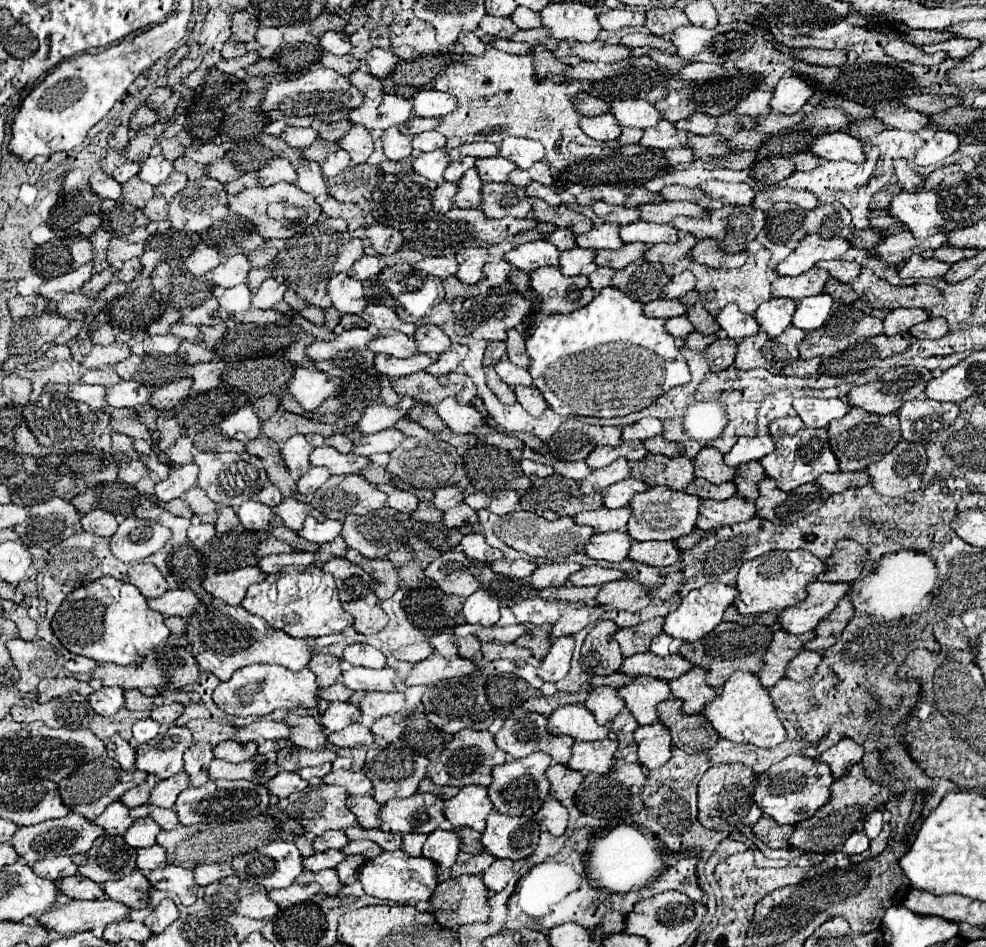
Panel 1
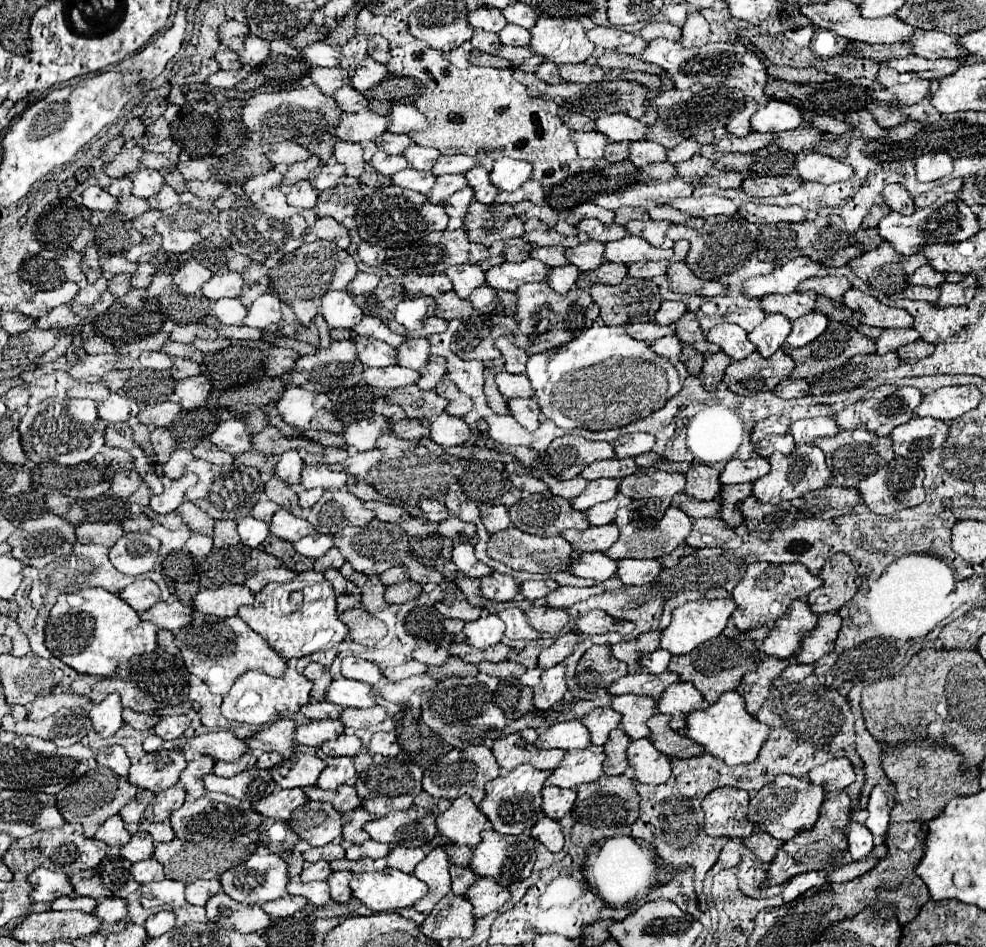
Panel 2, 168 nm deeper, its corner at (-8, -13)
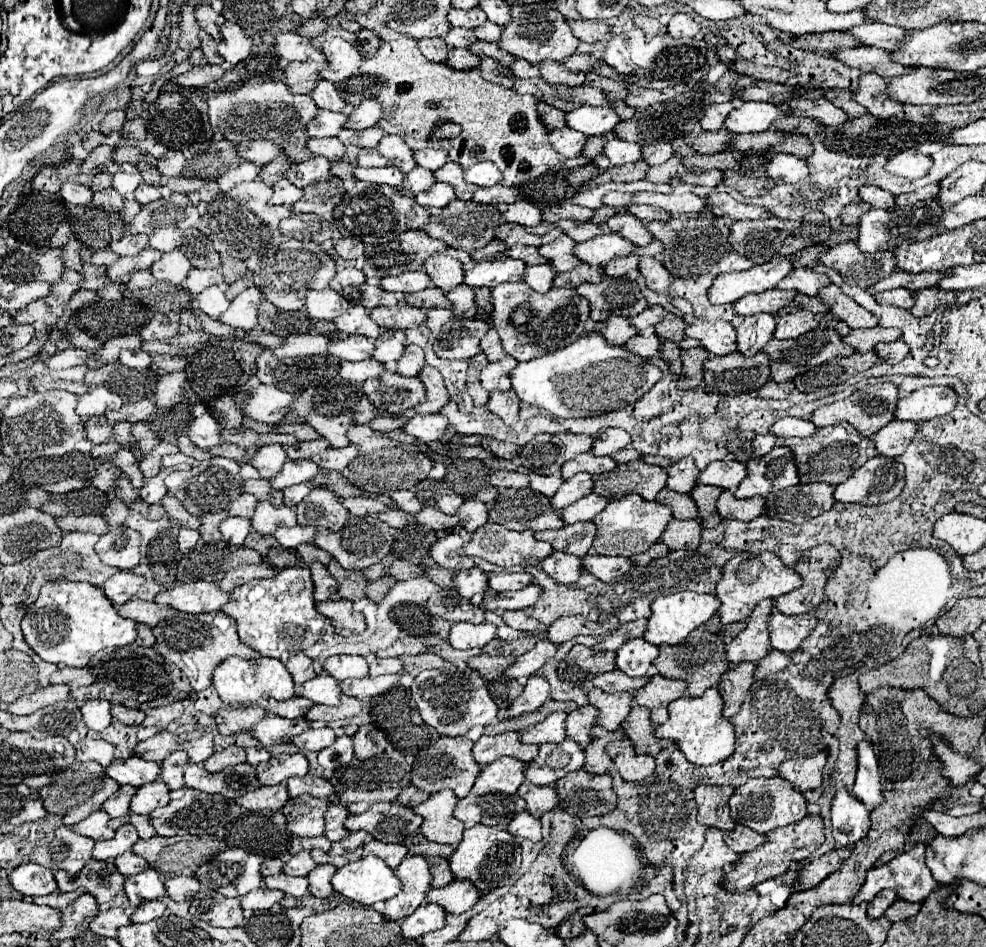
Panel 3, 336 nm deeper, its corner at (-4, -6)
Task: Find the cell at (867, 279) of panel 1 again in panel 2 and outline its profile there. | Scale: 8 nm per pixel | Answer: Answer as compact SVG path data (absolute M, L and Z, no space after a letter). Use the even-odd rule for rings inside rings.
M851 289L845 293L843 303L855 311L855 317L859 317L861 323L883 327L883 329L895 329L895 327L911 327L913 315L907 313L907 309L895 309L883 305L879 299L865 295L859 289Z

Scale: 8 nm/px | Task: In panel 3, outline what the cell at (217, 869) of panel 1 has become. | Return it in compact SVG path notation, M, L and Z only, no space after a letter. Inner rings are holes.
M173 876L165 880L165 888L167 888L167 896L173 898L175 902L183 902L183 900L191 900L201 884L197 882L195 876Z

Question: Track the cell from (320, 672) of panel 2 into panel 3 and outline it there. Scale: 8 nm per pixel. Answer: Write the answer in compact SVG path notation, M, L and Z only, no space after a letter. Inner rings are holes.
M303 652L293 654L293 656L287 660L285 666L287 666L287 670L289 670L289 674L291 674L291 678L293 678L293 682L295 682L297 686L303 684L305 680L315 678L313 662L311 662L311 658L307 658Z

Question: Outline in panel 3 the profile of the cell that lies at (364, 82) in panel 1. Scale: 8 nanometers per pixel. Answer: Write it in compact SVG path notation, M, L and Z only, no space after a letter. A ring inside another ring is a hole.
M327 80L317 82L317 86L309 92L309 96L315 100L317 108L327 108L327 110L341 112L341 110L347 106L347 104L343 102L343 98L339 96L335 84L333 84L333 82L327 82Z

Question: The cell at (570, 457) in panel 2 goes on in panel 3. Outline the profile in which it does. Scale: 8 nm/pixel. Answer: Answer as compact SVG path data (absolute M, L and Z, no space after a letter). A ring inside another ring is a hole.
M537 434L529 444L521 446L519 458L535 474L559 476L563 462L589 452L591 446L593 438L585 434Z

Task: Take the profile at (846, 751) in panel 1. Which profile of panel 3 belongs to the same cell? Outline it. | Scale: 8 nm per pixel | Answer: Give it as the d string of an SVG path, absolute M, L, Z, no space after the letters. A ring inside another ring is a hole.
M819 752L809 758L789 758L779 766L779 776L791 782L791 786L799 792L813 790L823 782L825 762L827 762L825 752Z

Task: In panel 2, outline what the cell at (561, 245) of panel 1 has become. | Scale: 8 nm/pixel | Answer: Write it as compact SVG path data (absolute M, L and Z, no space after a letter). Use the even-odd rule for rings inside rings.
M537 247L531 251L533 259L543 261L549 267L561 267L567 265L567 257L565 257L565 247Z

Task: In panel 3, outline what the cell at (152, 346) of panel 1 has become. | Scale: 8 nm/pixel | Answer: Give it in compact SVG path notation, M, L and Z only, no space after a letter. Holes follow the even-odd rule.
M123 352L121 354L121 364L123 366L131 366L131 368L145 368L149 364L149 356L145 356L145 352Z

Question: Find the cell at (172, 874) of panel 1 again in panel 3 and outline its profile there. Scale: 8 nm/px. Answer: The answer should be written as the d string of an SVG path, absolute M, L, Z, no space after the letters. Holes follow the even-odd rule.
M147 868L135 876L125 878L125 894L131 904L139 906L141 902L157 900L165 896L165 884L159 872L155 872L153 868Z

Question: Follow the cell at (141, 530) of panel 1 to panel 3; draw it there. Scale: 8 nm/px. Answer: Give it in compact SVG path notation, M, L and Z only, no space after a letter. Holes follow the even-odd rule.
M127 526L111 528L99 538L95 552L107 566L133 570L139 564L139 534Z

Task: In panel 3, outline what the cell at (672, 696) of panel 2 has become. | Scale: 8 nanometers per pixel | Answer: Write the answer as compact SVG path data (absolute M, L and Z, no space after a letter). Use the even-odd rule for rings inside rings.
M655 674L649 678L649 682L635 690L633 700L639 706L645 706L651 712L651 722L653 726L659 726L667 720L667 706L671 700L677 700L687 694L687 684L683 680L669 680L663 678L661 674Z

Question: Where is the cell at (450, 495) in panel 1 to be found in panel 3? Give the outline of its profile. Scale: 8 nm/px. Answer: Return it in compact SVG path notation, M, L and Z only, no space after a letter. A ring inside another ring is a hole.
M397 490L397 492L387 492L385 494L399 510L403 510L403 512L407 512L407 514L415 514L415 512L419 512L425 504L423 502L419 502L417 498L415 498L415 494L411 492L411 490Z

